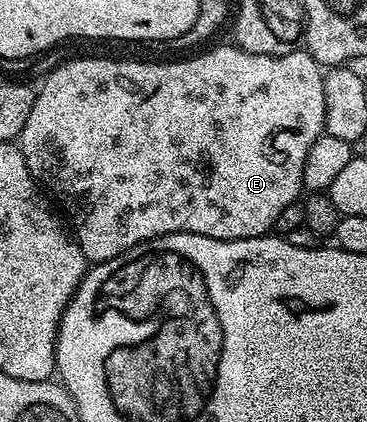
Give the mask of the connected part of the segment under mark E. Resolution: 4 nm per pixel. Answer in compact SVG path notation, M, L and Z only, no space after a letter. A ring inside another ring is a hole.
M236 44L229 45L206 50L183 62L130 62L126 58L113 56L73 57L55 65L54 71L43 80L42 87L37 87L32 112L28 112L28 120L24 120L20 135L22 155L35 179L43 183L46 181L50 185L49 193L54 193L62 201L67 214L65 217L68 222L70 217L69 225L87 263L107 262L128 252L128 248L136 244L169 234L199 234L225 242L237 238L260 238L274 230L280 212L284 212L288 204L299 201L304 190L302 177L308 152L326 129L323 67L302 48L296 48L284 56L260 56L244 52Z

